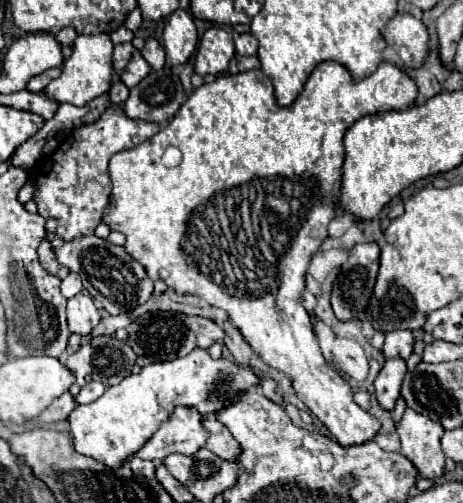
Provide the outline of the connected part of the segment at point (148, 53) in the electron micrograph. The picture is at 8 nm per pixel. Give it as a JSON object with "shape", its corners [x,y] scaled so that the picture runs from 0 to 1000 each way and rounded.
{"shape":[[[317,78],[305,105],[330,137],[348,137],[356,129],[356,97],[343,89],[339,78]]]}

